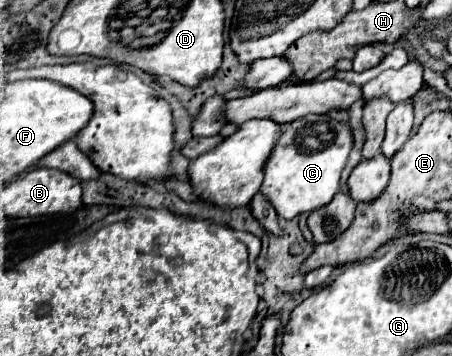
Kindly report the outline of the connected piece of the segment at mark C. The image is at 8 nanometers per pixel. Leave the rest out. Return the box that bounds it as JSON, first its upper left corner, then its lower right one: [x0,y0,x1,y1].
[261,114,353,220]

